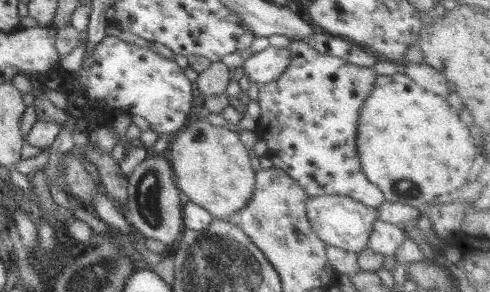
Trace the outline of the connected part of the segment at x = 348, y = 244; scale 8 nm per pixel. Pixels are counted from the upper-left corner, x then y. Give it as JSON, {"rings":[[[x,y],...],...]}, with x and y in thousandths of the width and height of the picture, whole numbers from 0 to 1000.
{"rings":[[[659,668],[629,675],[624,736],[639,788],[665,839],[673,836],[712,863],[733,866],[751,849],[761,764],[773,729],[771,716],[706,671]]]}

